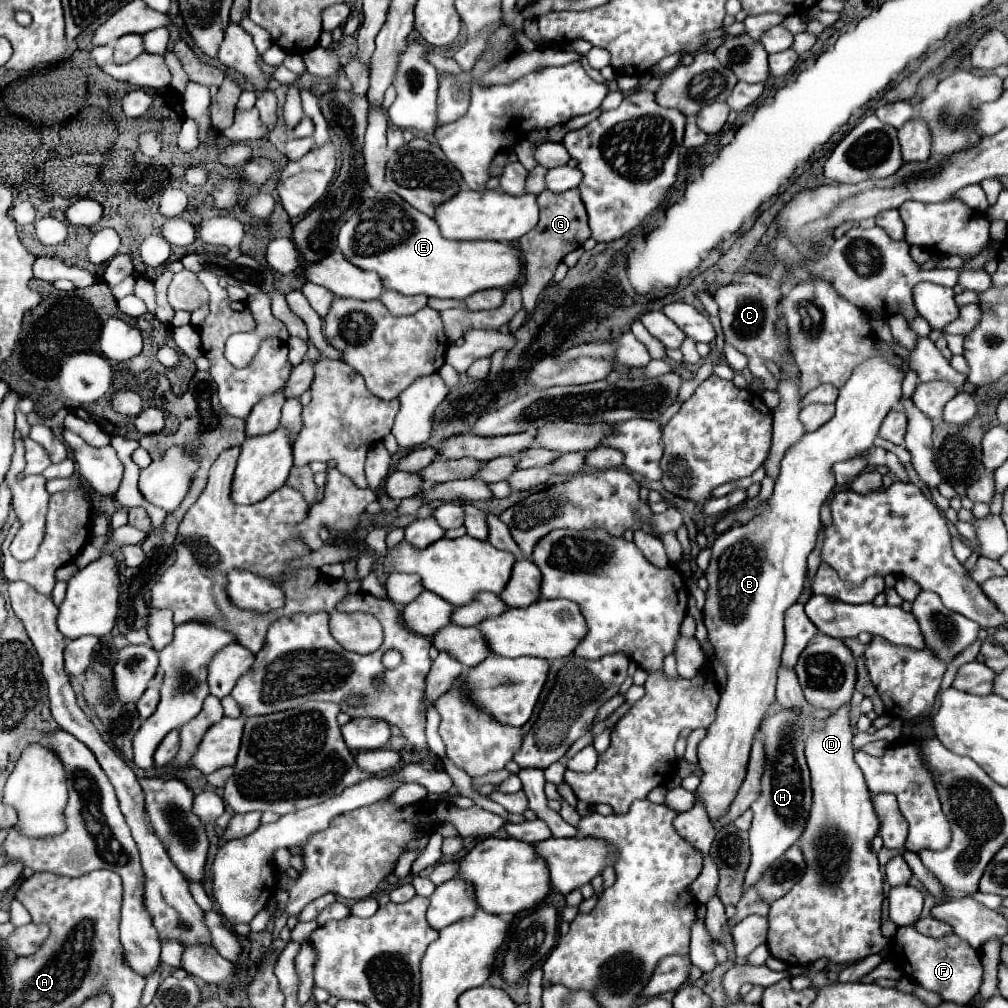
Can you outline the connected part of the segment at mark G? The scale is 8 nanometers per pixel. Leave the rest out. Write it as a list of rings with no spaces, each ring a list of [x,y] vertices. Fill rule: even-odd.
[[[576,188],[560,192],[560,194],[544,190],[538,194],[538,206],[540,206],[538,226],[518,240],[520,250],[524,254],[524,272],[526,272],[526,282],[520,288],[524,304],[526,304],[526,316],[530,316],[530,312],[536,308],[538,294],[552,280],[554,270],[562,262],[562,258],[568,252],[580,248],[590,238],[586,210],[584,210],[584,204],[582,204]]]

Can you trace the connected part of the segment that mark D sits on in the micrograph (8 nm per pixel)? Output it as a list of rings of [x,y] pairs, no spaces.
[[[844,704],[826,720],[820,720],[818,728],[810,732],[806,740],[806,760],[812,776],[812,808],[800,836],[800,850],[806,860],[806,872],[788,894],[770,904],[766,946],[774,958],[778,958],[778,942],[784,958],[798,964],[810,964],[822,956],[838,964],[856,962],[870,954],[880,954],[888,946],[888,940],[880,932],[884,900],[882,872],[876,854],[870,852],[870,842],[878,834],[880,822],[872,808],[872,798],[864,774],[854,762],[852,738],[854,732],[850,722],[850,704]]]

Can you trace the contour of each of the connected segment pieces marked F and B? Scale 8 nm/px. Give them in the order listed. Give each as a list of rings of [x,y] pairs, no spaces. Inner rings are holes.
[[[902,926],[894,936],[894,954],[896,960],[900,962],[898,966],[904,968],[906,974],[910,974],[922,988],[936,992],[944,1002],[968,1004],[980,988],[982,982],[980,954],[956,934],[936,940],[920,934],[914,926]]]
[[[874,356],[870,360],[864,360],[860,366],[856,366],[850,380],[840,388],[840,396],[836,400],[836,414],[832,416],[832,420],[828,420],[818,430],[808,432],[798,444],[794,444],[794,448],[790,448],[790,452],[786,452],[782,460],[780,476],[774,486],[774,494],[770,498],[770,508],[762,516],[750,520],[748,524],[726,530],[712,544],[712,560],[704,574],[710,586],[706,592],[706,606],[702,614],[704,614],[704,624],[708,628],[708,640],[714,646],[716,656],[722,660],[726,668],[728,684],[720,694],[718,716],[714,724],[708,728],[706,738],[698,746],[698,764],[702,768],[702,782],[696,790],[696,796],[702,798],[710,820],[716,820],[718,816],[722,816],[722,812],[726,812],[738,788],[742,786],[754,734],[758,732],[760,722],[764,720],[766,712],[776,700],[774,696],[776,670],[778,670],[782,648],[784,648],[784,612],[798,600],[804,588],[806,558],[814,550],[816,532],[822,526],[820,506],[824,504],[824,500],[834,488],[834,476],[830,468],[836,462],[850,460],[872,448],[882,420],[902,396],[904,374],[906,374],[904,368],[890,364],[882,356]]]

